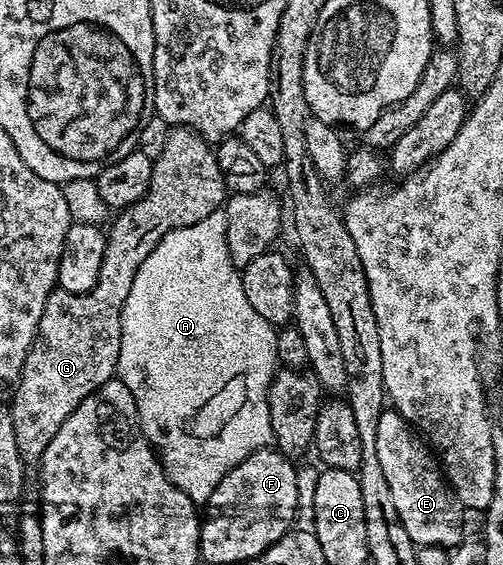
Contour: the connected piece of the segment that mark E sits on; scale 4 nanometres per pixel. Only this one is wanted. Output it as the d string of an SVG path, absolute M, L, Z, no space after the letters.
M386 408L379 416L375 452L379 452L379 465L383 468L383 476L387 476L387 485L391 487L391 496L395 499L399 520L403 520L403 528L407 528L407 536L411 536L417 546L460 546L466 511L445 481L434 451L397 410Z

